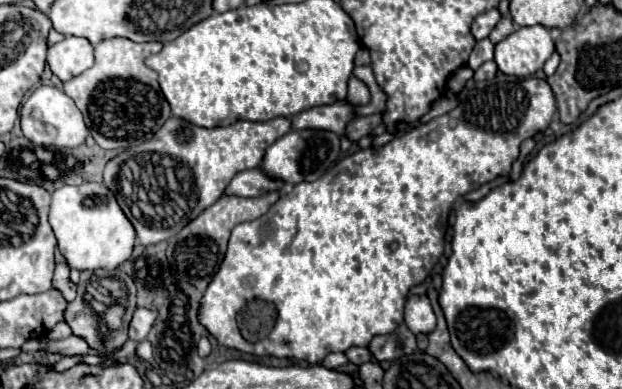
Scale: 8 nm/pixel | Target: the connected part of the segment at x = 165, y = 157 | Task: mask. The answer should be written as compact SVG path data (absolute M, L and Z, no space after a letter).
M169 117L149 141L113 157L105 165L103 183L117 197L121 211L137 231L139 243L161 243L213 205L235 173L259 167L265 149L287 131L291 131L287 117L275 117L263 123L237 121L213 129Z

